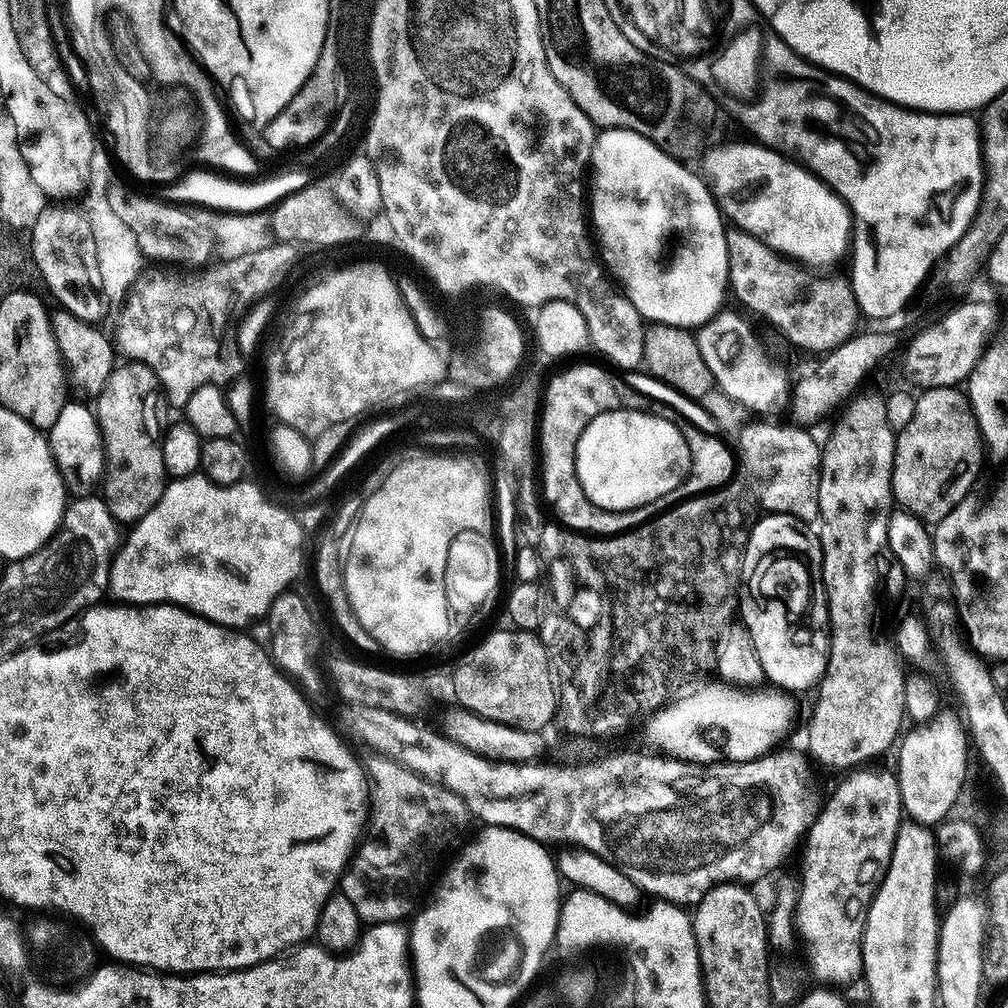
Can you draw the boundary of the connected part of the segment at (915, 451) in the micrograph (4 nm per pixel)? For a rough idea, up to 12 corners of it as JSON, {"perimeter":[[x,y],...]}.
{"perimeter":[[925,388],[896,432],[892,499],[934,526],[984,440],[967,395]]}

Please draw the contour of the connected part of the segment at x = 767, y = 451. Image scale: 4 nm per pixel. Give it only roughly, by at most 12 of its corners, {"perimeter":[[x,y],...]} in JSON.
{"perimeter":[[745,423],[743,471],[765,513],[820,519],[822,444],[807,427]]}

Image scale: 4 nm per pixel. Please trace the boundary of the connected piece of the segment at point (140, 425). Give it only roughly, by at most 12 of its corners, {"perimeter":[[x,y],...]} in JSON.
{"perimeter":[[117,363],[94,400],[102,499],[131,526],[164,493],[154,370]]}

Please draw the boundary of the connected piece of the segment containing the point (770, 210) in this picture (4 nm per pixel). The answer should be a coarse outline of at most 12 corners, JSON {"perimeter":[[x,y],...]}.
{"perimeter":[[759,142],[716,144],[721,213],[805,266],[845,259],[841,196]]}

